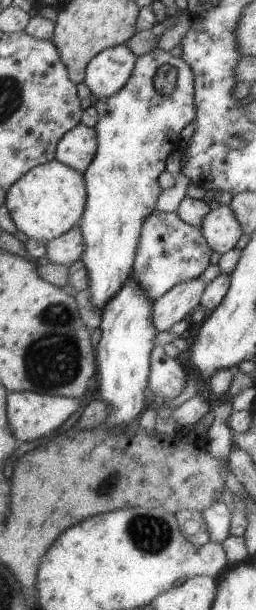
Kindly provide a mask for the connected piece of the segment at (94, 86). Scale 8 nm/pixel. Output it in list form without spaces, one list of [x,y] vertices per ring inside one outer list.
[[[125,43],[105,48],[88,61],[83,82],[95,97],[109,97],[126,84],[135,60],[136,55]]]

